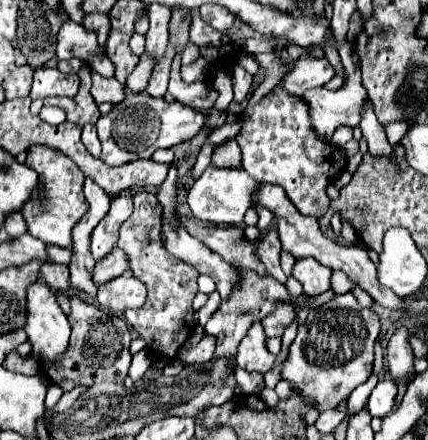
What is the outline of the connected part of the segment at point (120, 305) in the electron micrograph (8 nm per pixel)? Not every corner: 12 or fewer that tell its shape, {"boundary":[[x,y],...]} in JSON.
{"boundary":[[119,275],[97,287],[99,307],[121,315],[145,303],[145,285]]}

